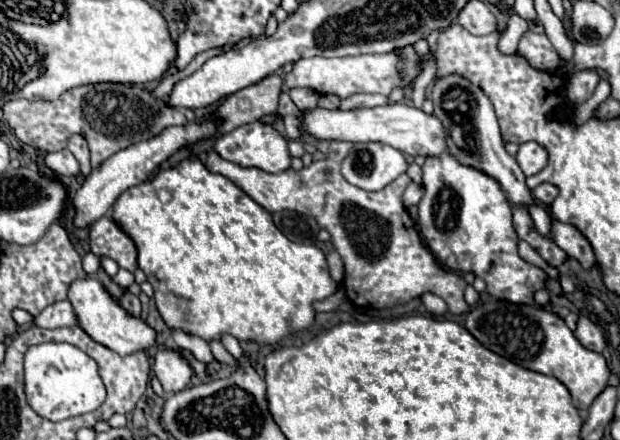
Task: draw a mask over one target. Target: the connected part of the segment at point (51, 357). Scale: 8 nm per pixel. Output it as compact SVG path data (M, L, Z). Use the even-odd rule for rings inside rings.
M39 343L25 353L25 395L29 407L49 421L63 421L99 409L107 389L99 377L99 365L85 351L71 343Z

